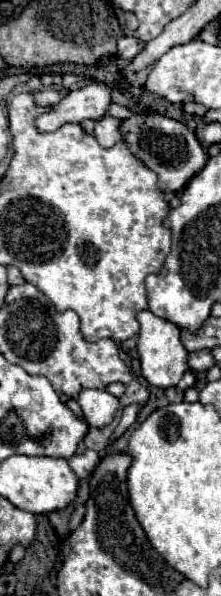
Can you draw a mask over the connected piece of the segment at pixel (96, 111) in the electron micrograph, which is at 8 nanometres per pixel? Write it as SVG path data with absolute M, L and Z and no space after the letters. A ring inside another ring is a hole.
M97 81L79 91L71 91L47 113L37 117L37 131L51 133L65 123L83 123L85 119L99 119L109 107L109 91L111 87L107 83Z

